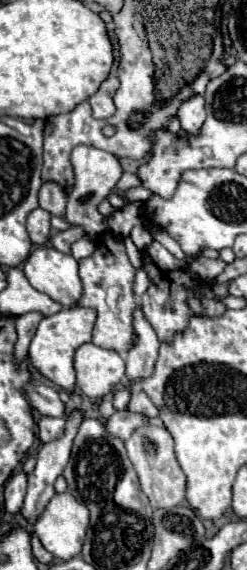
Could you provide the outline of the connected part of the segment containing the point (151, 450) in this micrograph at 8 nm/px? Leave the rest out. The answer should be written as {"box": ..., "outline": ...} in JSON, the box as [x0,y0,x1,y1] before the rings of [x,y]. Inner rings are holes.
{"box":[125,426,187,508],"outline":[[[145,426],[139,428],[137,432],[133,432],[133,436],[125,442],[125,448],[129,452],[129,460],[135,466],[139,480],[141,480],[141,488],[147,494],[147,498],[151,500],[153,508],[173,508],[177,504],[183,504],[185,500],[185,484],[187,478],[175,458],[175,450],[173,450],[173,438],[169,436],[169,432],[165,428],[159,426]]]}

